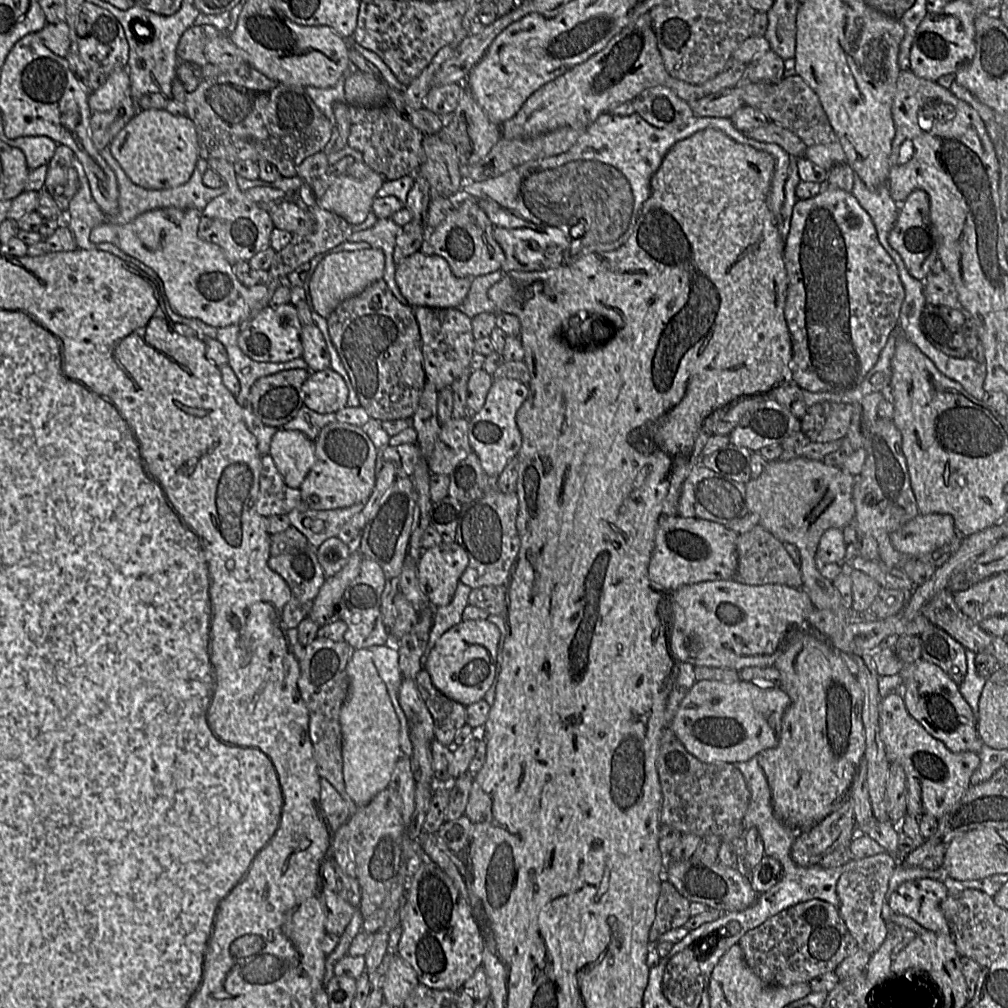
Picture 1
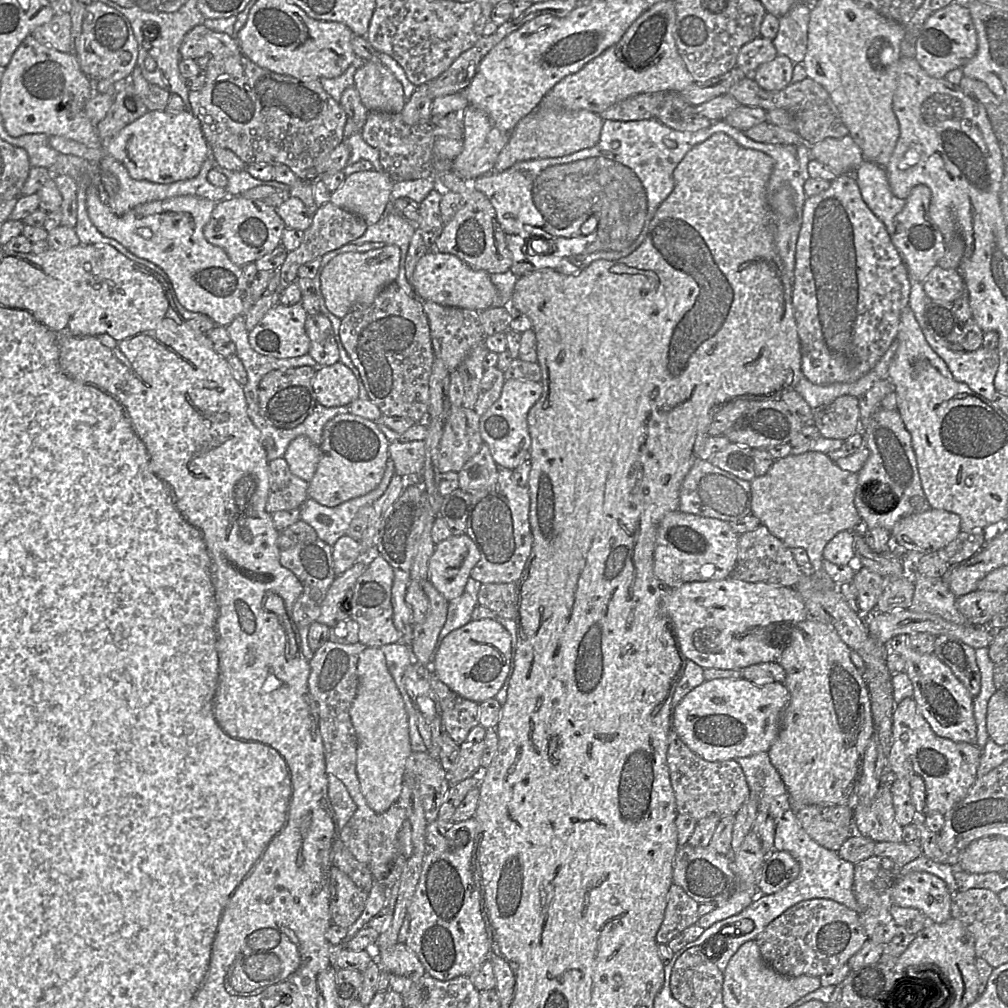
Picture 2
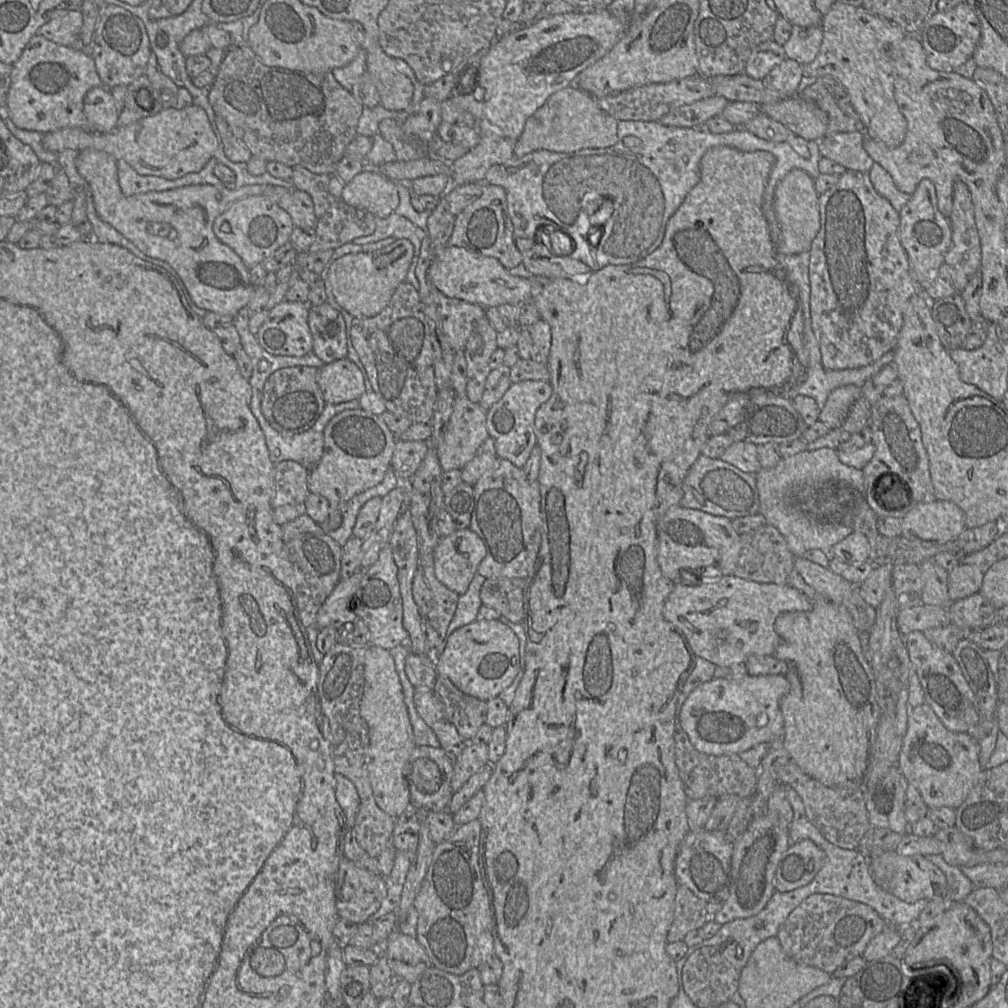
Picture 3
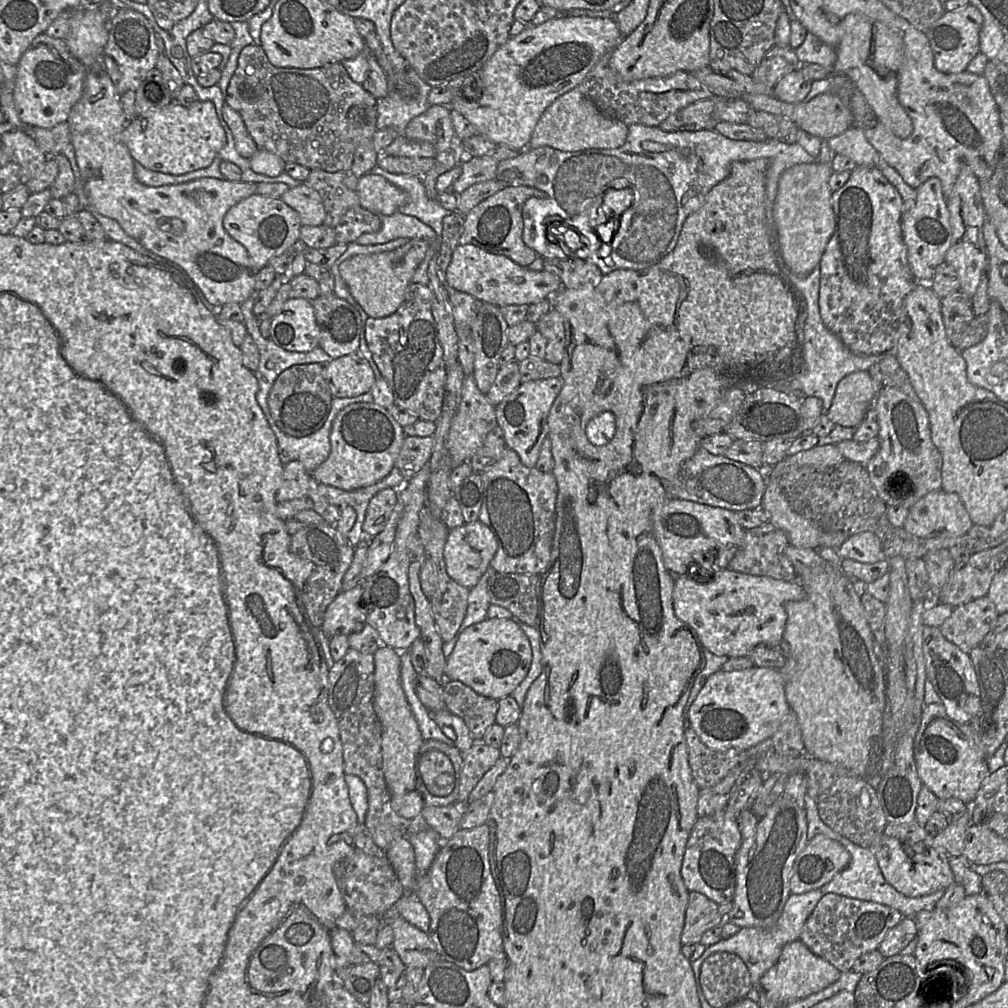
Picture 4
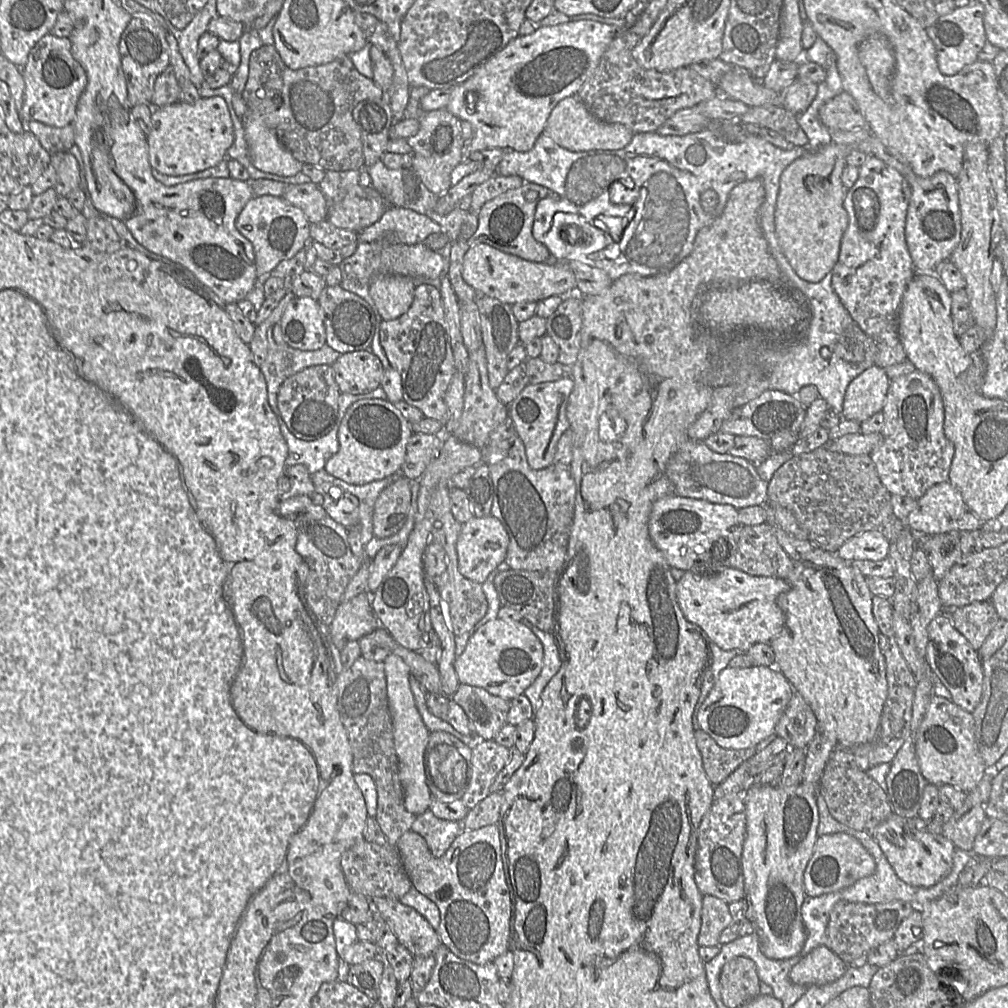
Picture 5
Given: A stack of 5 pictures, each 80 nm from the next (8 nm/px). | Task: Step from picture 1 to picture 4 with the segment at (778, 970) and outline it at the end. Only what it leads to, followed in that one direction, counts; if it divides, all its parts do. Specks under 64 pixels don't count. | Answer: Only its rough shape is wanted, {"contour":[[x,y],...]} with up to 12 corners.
{"contour":[[830,893],[800,941],[843,973],[903,918]]}

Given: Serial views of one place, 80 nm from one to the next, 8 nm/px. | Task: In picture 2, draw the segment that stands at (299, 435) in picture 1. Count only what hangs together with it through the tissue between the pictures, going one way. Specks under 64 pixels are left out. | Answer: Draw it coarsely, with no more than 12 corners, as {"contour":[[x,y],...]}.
{"contour":[[306,436],[288,445],[283,459],[295,476],[309,482],[320,449]]}

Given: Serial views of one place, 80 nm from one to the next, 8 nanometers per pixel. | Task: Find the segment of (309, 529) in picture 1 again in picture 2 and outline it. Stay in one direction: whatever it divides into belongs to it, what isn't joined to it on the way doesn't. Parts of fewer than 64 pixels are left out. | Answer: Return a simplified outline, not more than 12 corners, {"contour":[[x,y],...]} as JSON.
{"contour":[[388,460],[375,489],[335,507],[308,497],[299,520],[333,546],[358,511],[385,493],[394,475]]}

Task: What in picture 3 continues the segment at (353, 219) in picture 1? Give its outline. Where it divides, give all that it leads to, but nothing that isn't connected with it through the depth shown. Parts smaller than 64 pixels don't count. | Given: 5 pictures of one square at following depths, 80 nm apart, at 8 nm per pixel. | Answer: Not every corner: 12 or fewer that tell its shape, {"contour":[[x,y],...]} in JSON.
{"contour":[[362,171],[340,200],[386,218],[399,206],[398,186]]}

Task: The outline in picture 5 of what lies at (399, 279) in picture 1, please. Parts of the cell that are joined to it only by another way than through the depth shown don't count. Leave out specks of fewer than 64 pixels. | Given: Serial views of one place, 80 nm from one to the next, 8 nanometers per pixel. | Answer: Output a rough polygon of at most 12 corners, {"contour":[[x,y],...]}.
{"contour":[[485,243],[463,257],[479,295],[510,305],[577,294],[566,262]]}

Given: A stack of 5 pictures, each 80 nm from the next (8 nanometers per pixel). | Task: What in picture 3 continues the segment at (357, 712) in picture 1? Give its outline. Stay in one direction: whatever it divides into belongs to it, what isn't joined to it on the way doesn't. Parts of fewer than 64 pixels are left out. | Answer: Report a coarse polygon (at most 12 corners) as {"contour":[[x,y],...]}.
{"contour":[[365,649],[360,713],[377,805],[410,807],[416,747],[389,650]]}

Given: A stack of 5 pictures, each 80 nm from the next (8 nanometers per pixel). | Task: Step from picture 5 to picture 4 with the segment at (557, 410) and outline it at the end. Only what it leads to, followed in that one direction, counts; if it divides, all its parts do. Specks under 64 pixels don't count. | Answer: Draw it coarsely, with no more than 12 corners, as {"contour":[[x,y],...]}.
{"contour":[[561,378],[522,382],[495,406],[507,447],[534,468]]}

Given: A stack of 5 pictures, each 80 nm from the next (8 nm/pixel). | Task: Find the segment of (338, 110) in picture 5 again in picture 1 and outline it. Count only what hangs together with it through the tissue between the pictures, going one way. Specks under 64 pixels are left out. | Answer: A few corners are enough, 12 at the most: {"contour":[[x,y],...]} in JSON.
{"contour":[[249,63],[200,67],[171,98],[199,157],[283,177],[331,139],[306,87]]}

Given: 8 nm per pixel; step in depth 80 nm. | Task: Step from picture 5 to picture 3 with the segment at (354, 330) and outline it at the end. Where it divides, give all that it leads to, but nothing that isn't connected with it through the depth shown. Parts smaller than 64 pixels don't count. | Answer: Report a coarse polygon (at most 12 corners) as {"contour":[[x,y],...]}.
{"contour":[[327,302],[309,306],[312,352],[347,357],[353,318]]}

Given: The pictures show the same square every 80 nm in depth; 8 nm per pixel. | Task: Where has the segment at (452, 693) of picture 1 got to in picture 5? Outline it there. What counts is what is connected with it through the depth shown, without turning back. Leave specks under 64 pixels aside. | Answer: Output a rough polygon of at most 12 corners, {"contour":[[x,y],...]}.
{"contour":[[524,622],[473,632],[454,668],[460,683],[510,701],[543,667]]}

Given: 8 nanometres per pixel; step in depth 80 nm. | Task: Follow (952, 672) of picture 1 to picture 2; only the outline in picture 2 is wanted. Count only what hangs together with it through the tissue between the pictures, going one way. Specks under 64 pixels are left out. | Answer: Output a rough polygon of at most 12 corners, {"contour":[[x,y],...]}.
{"contour":[[954,636],[936,637],[933,654],[972,696],[980,692],[975,648]]}

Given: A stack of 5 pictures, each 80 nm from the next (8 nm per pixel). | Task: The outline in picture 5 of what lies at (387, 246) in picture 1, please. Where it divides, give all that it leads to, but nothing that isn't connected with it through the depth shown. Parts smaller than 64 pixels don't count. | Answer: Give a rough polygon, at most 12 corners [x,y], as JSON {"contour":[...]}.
{"contour":[[390,206],[359,232],[360,242],[395,234],[403,244],[424,244],[442,232],[424,214]]}

